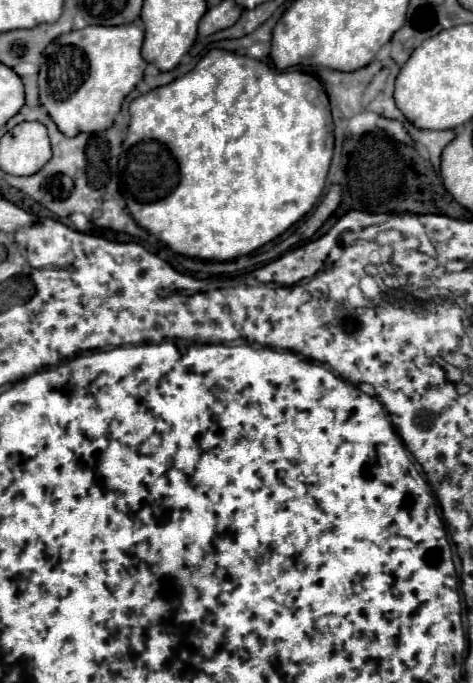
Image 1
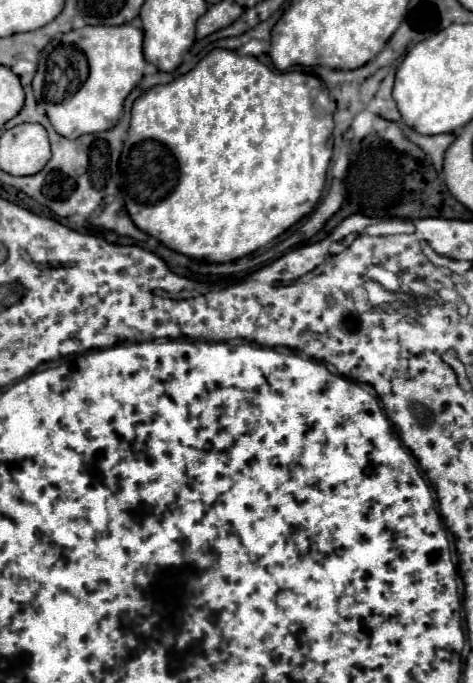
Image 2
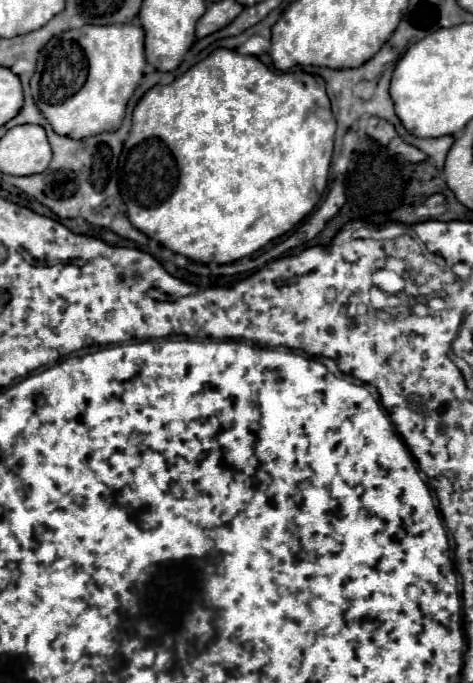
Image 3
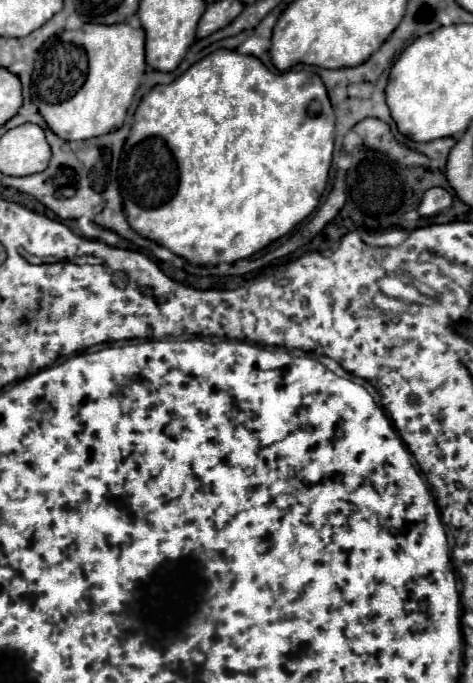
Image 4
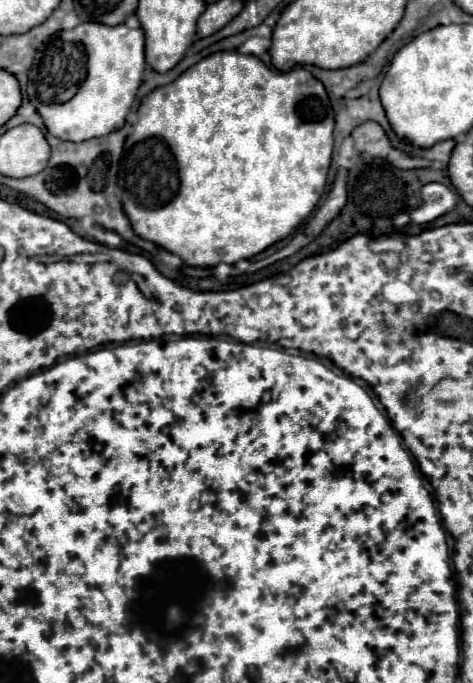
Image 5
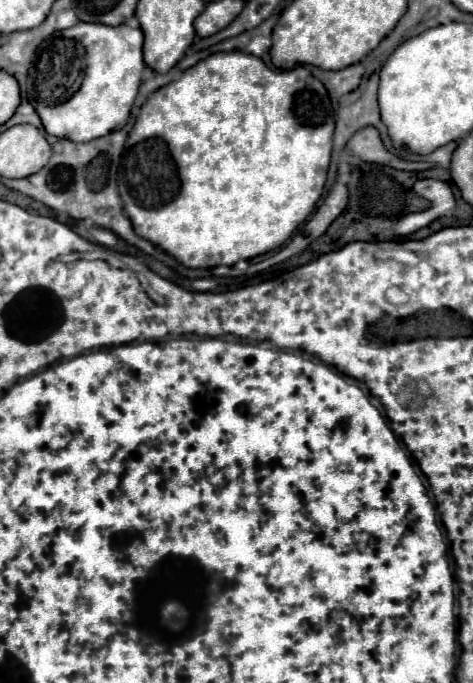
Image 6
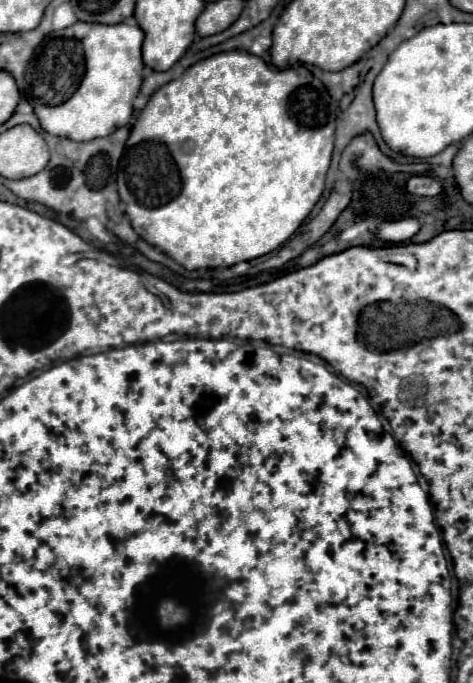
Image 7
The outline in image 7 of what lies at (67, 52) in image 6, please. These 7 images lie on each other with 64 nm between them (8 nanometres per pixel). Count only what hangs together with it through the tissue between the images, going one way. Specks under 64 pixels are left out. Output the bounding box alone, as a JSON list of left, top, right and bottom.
[26,22,144,142]

